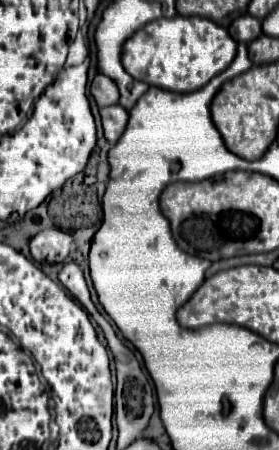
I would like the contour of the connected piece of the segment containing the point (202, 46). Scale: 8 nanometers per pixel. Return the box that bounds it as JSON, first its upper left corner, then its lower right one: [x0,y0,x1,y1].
[121,16,237,92]

